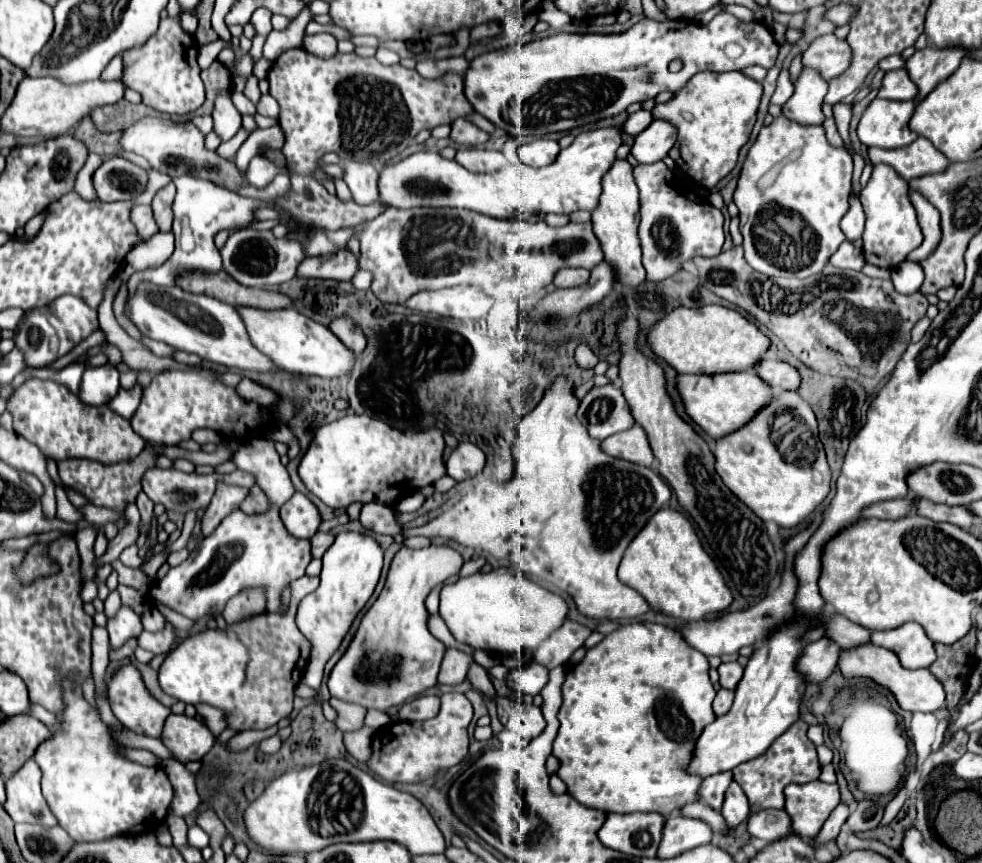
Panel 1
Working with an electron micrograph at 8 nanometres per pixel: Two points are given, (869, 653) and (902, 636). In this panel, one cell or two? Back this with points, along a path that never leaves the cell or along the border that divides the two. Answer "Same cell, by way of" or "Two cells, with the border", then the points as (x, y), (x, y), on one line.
Two cells, with the border (871, 643), (892, 650), (900, 658), (901, 665), (906, 668), (929, 668)

